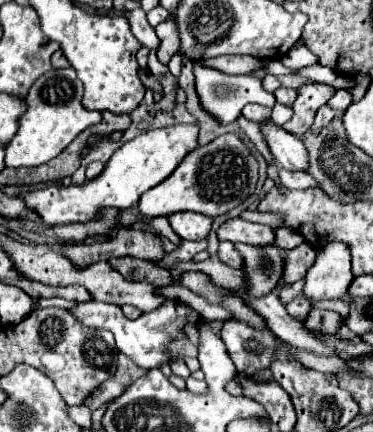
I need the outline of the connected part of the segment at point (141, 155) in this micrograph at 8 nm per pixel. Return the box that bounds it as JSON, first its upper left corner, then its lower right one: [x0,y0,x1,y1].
[22,124,198,226]

